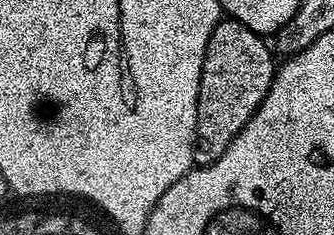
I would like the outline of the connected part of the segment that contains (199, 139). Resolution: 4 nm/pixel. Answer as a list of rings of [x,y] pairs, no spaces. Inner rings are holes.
[[[223,19],[212,31],[204,55],[204,67],[200,75],[198,92],[198,114],[194,136],[194,165],[211,165],[236,139],[238,132],[252,119],[260,107],[264,95],[274,78],[276,60],[270,54],[263,38],[252,32],[244,23]]]

